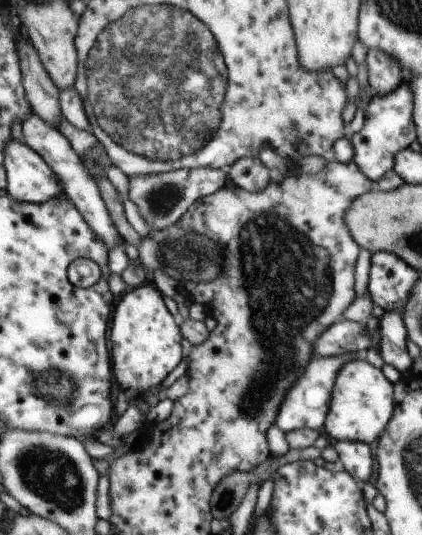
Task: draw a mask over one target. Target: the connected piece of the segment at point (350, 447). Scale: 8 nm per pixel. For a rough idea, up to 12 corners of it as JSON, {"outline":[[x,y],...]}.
{"outline":[[332,442],[338,467],[359,482],[371,475],[368,444]]}

